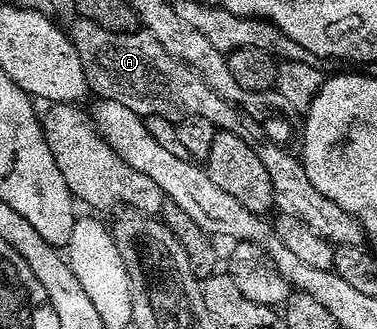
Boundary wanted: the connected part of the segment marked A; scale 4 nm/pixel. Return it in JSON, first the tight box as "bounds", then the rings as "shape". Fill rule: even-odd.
{"bounds":[68,17,243,132],"shape":[[[78,17],[75,20],[75,23],[68,27],[68,34],[74,42],[74,48],[78,50],[87,84],[95,96],[120,101],[120,105],[128,105],[128,109],[143,117],[155,115],[171,121],[178,121],[183,117],[197,117],[208,121],[216,129],[236,132],[243,130],[242,119],[234,112],[237,111],[235,104],[220,97],[194,68],[172,57],[164,49],[164,45],[160,45],[160,41],[156,41],[156,37],[149,35],[145,29],[132,33],[112,33],[87,19]]]}

